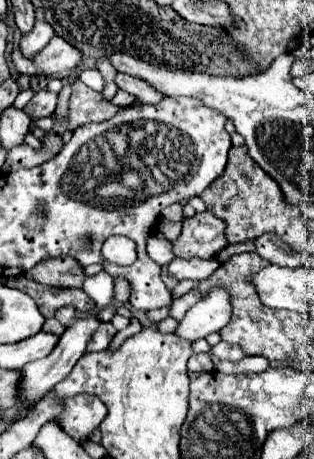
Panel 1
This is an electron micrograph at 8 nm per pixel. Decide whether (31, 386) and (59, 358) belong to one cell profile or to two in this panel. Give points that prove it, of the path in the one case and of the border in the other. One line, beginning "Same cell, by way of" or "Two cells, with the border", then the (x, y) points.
Same cell, by way of (42, 369)

